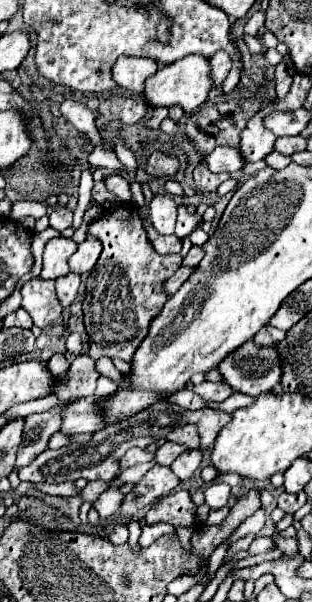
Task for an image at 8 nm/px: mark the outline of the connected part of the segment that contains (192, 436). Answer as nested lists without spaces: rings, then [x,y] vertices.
[[[186,424],[182,428],[174,428],[172,432],[166,434],[166,440],[170,442],[178,442],[178,444],[186,444],[188,448],[200,448],[200,436],[196,426]]]

